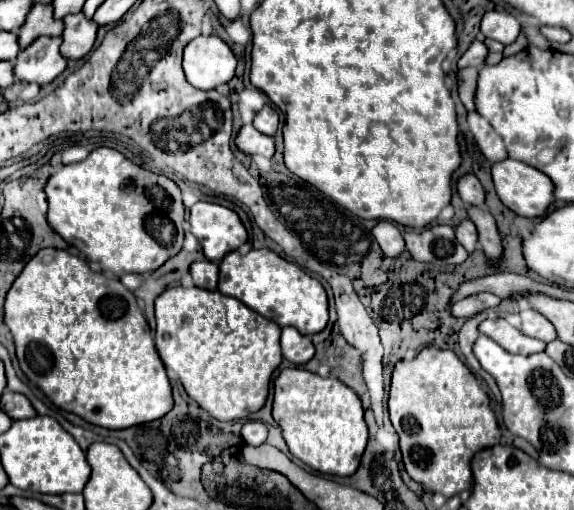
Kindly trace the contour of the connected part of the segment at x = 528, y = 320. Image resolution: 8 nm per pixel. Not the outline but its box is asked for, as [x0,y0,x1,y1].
[520,307,556,343]

